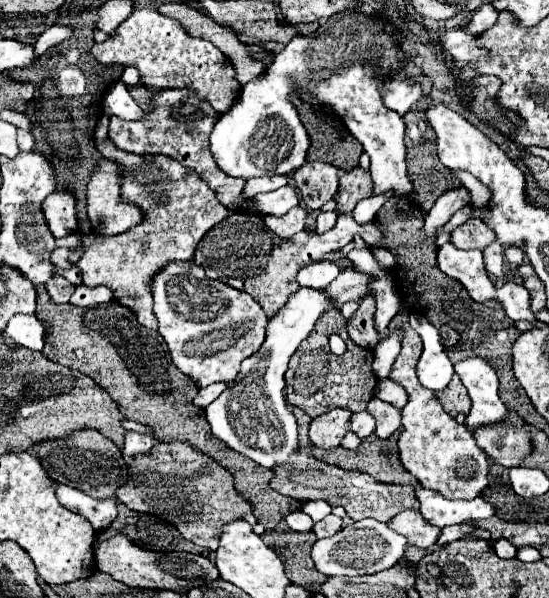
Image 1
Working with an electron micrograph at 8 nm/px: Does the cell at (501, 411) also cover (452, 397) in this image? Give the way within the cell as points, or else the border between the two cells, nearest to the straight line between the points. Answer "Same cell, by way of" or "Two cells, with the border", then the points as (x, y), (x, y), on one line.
Two cells, with the border (455, 372), (460, 376), (464, 387), (468, 390), (468, 395), (472, 402), (470, 414), (467, 416)

